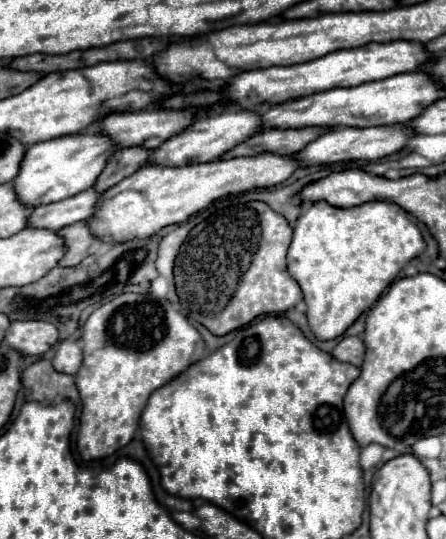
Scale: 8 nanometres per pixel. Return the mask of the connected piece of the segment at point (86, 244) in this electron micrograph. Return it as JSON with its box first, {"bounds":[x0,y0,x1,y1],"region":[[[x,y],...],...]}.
{"bounds":[58,221,102,267],"region":[[[78,221],[74,225],[62,227],[58,233],[62,233],[62,237],[66,237],[66,245],[70,245],[70,249],[66,249],[66,257],[62,257],[62,261],[58,261],[60,267],[78,265],[84,257],[92,255],[94,251],[98,251],[102,247],[102,243],[90,235],[86,221]]]}

